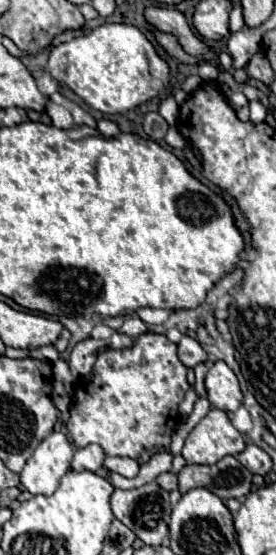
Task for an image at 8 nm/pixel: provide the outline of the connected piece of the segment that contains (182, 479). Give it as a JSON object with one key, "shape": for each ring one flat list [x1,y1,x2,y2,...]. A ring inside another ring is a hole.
{"shape":[[231,455,223,457,221,461,213,463,213,465,185,465,179,473,179,491,187,493,187,489,195,489,195,487,205,487,211,489,211,493,215,493,217,497,221,497,223,501,235,497,235,499,243,499,249,491,251,491,251,473]]}

